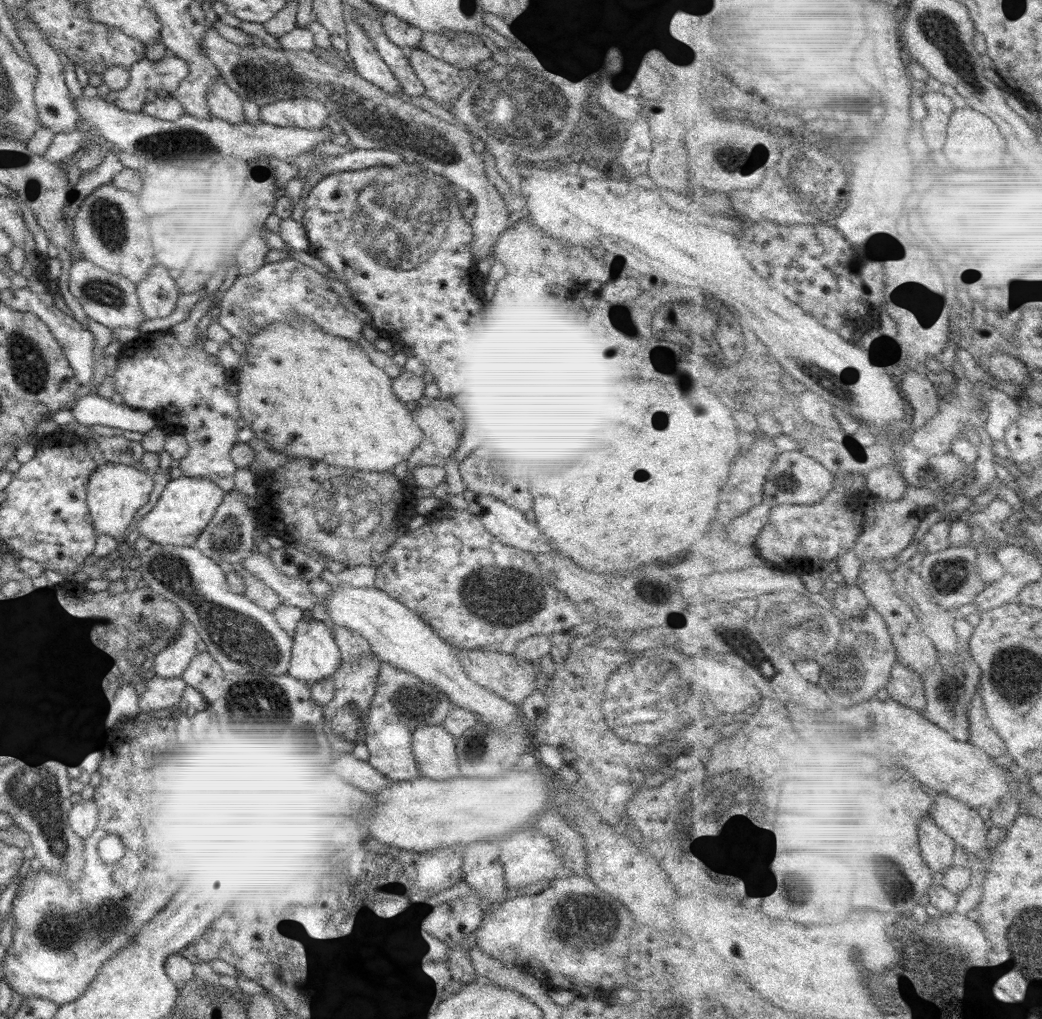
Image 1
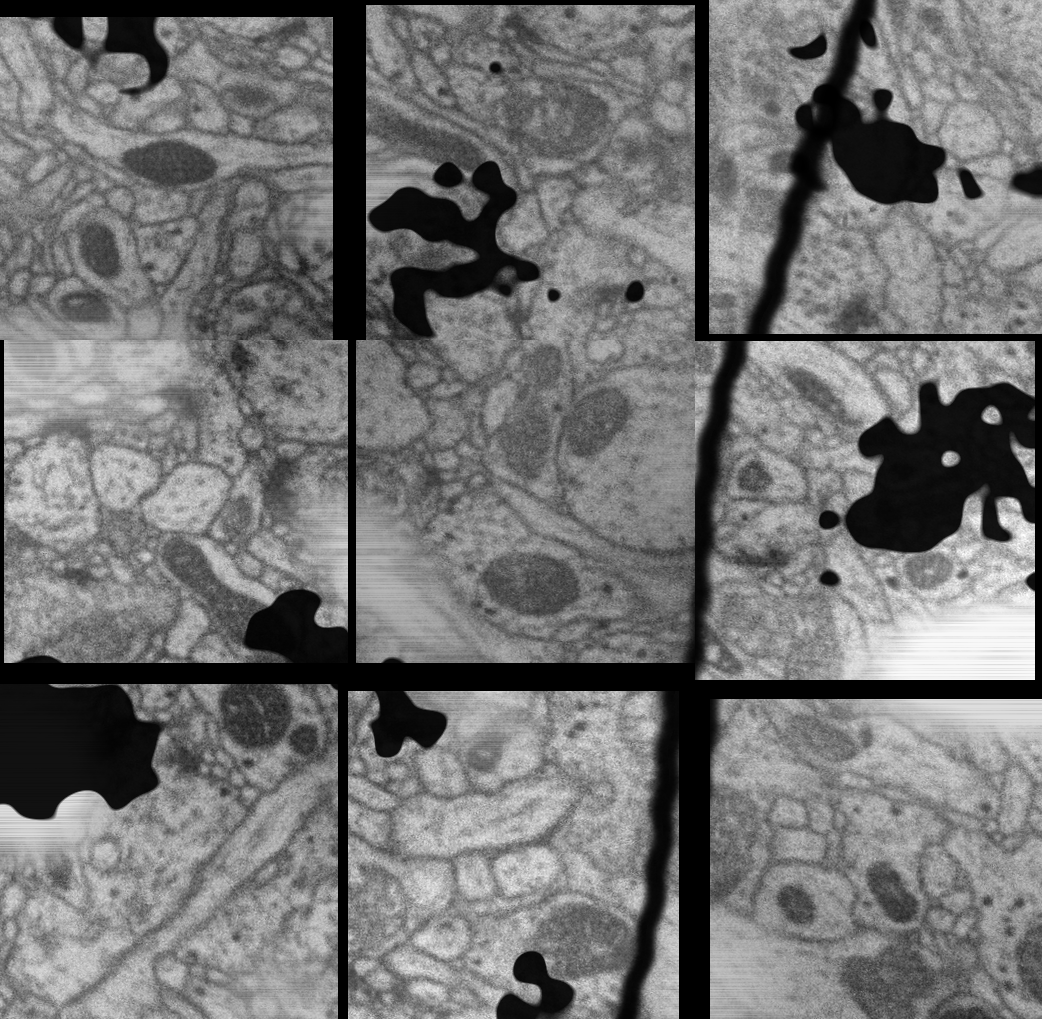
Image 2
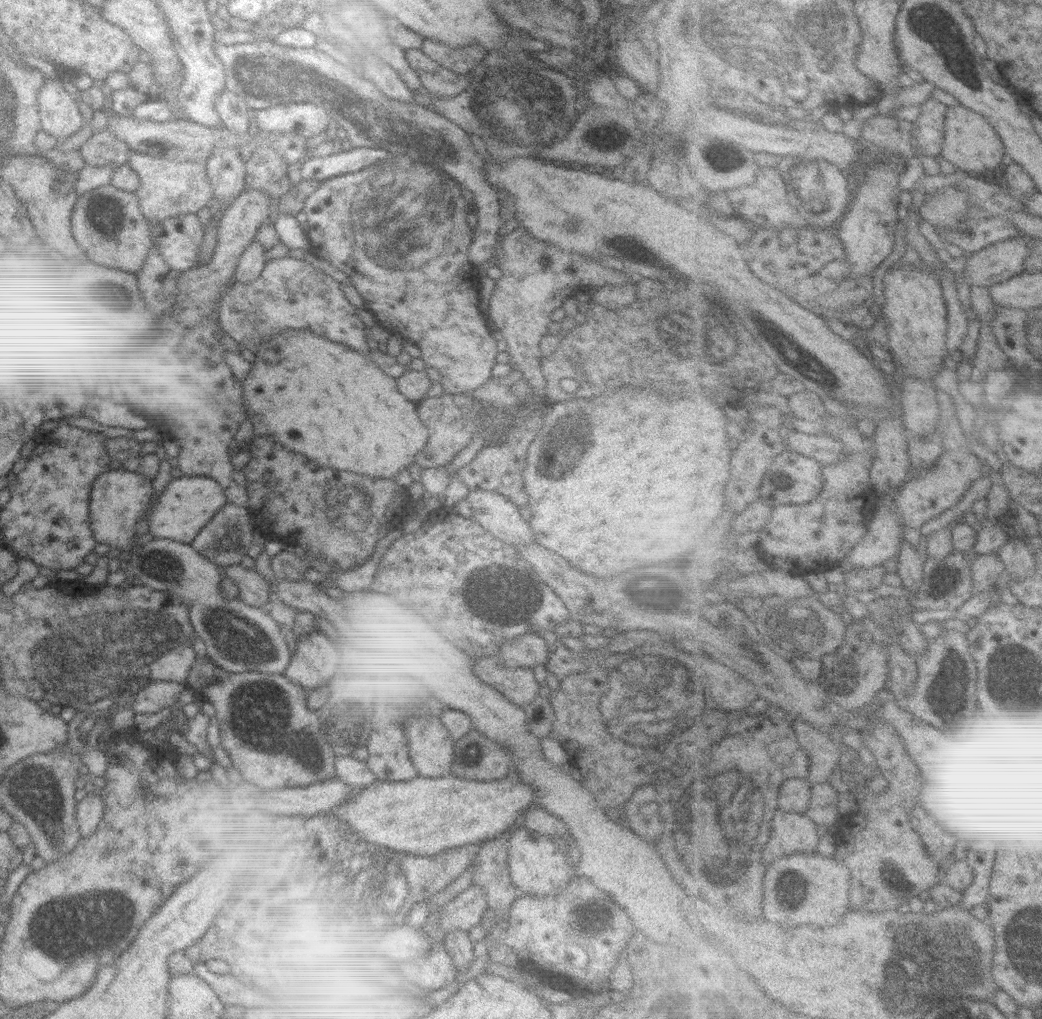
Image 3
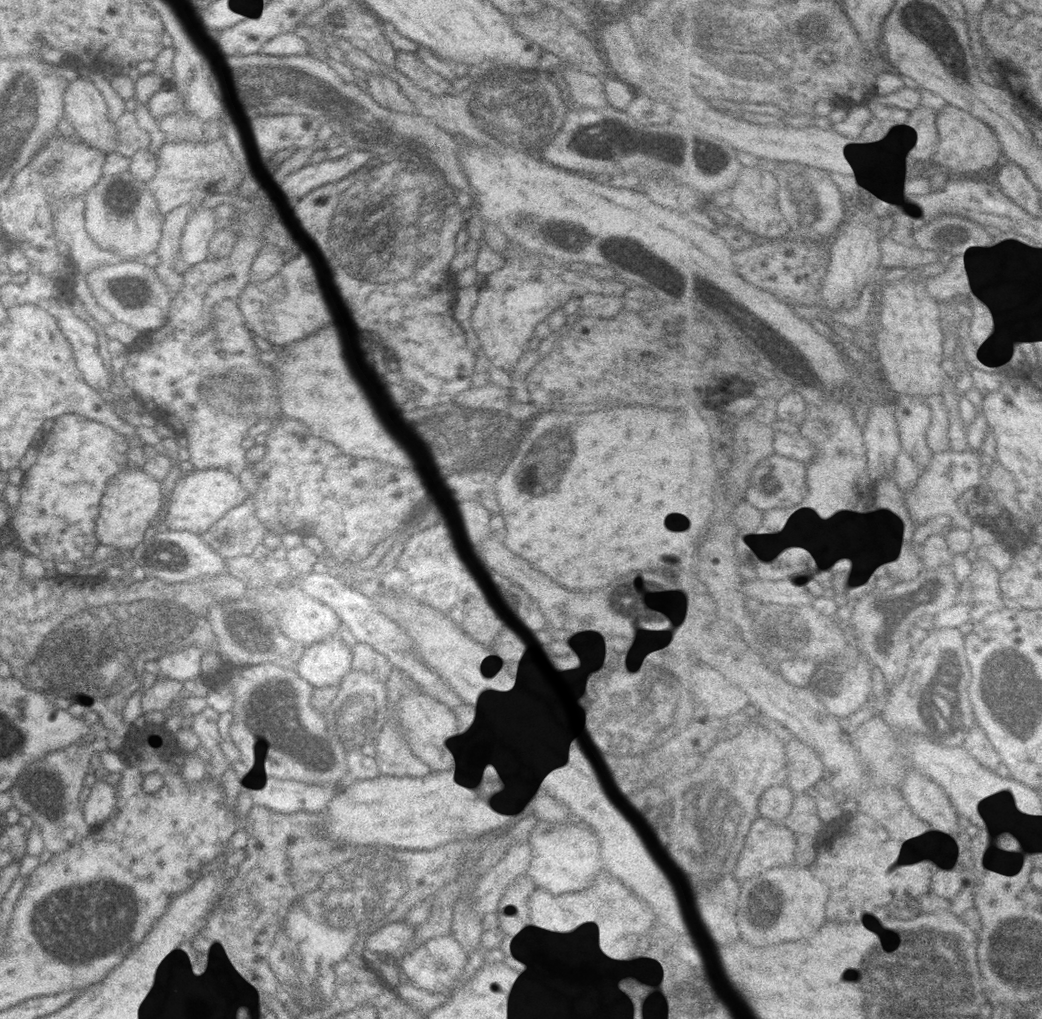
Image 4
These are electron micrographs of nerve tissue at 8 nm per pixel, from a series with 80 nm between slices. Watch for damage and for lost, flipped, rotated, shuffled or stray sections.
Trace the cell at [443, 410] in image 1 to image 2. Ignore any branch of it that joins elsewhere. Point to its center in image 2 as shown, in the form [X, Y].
[450, 425]

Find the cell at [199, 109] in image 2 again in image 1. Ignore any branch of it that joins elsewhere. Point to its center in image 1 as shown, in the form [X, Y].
[224, 104]

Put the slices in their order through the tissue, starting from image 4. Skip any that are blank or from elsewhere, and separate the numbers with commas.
4, 3, 1, 2

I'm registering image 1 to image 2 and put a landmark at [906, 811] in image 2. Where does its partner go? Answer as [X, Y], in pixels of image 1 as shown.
[906, 795]

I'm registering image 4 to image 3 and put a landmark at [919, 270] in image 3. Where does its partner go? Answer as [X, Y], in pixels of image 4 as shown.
[913, 273]

